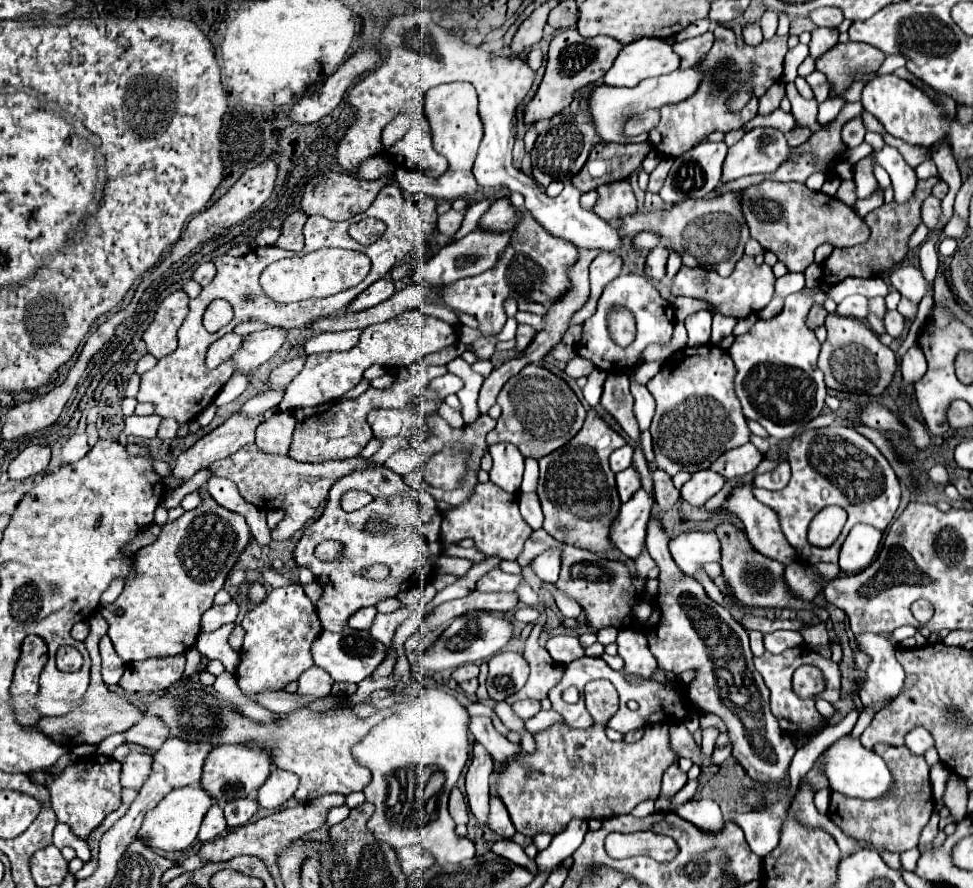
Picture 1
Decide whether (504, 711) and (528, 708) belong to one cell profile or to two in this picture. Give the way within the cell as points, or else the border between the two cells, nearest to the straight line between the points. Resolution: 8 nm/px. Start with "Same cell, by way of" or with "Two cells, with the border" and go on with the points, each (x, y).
Two cells, with the border (511, 704), (511, 709), (513, 709), (514, 714), (517, 715), (517, 717), (520, 720), (522, 720), (522, 722), (525, 722)

